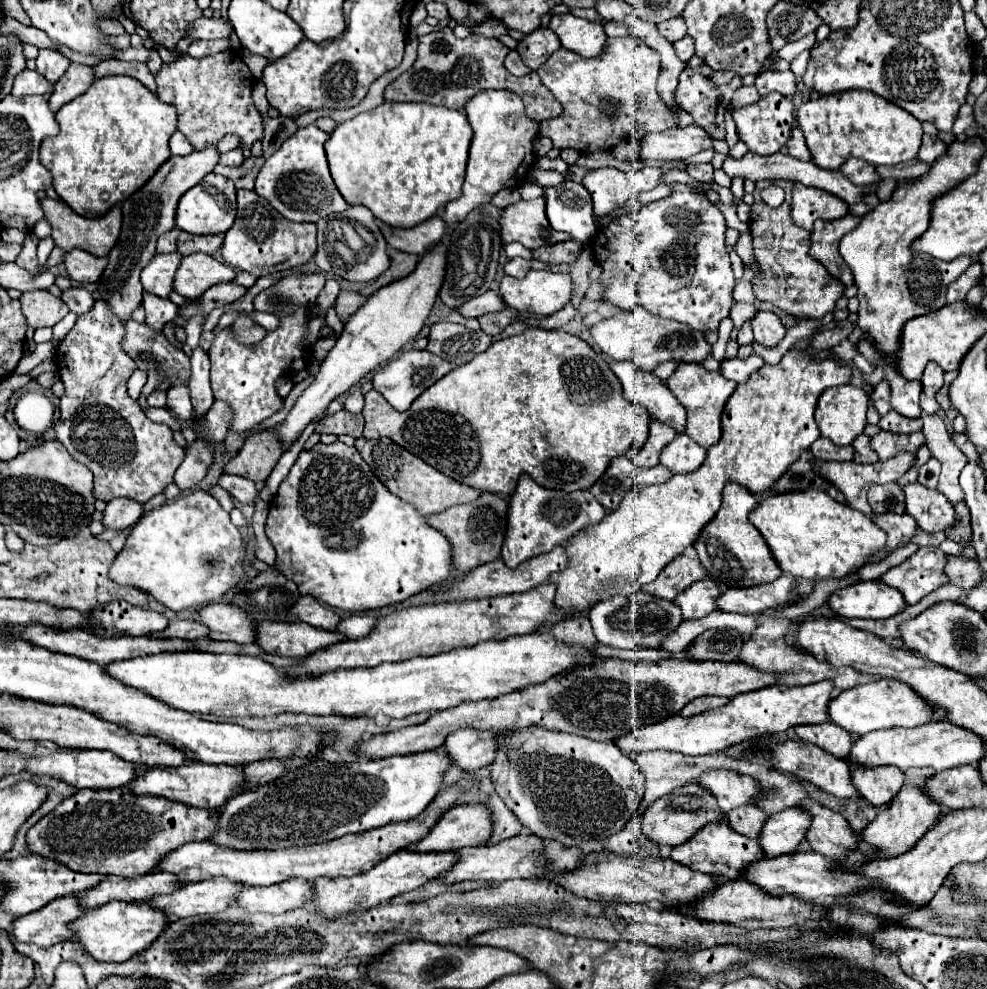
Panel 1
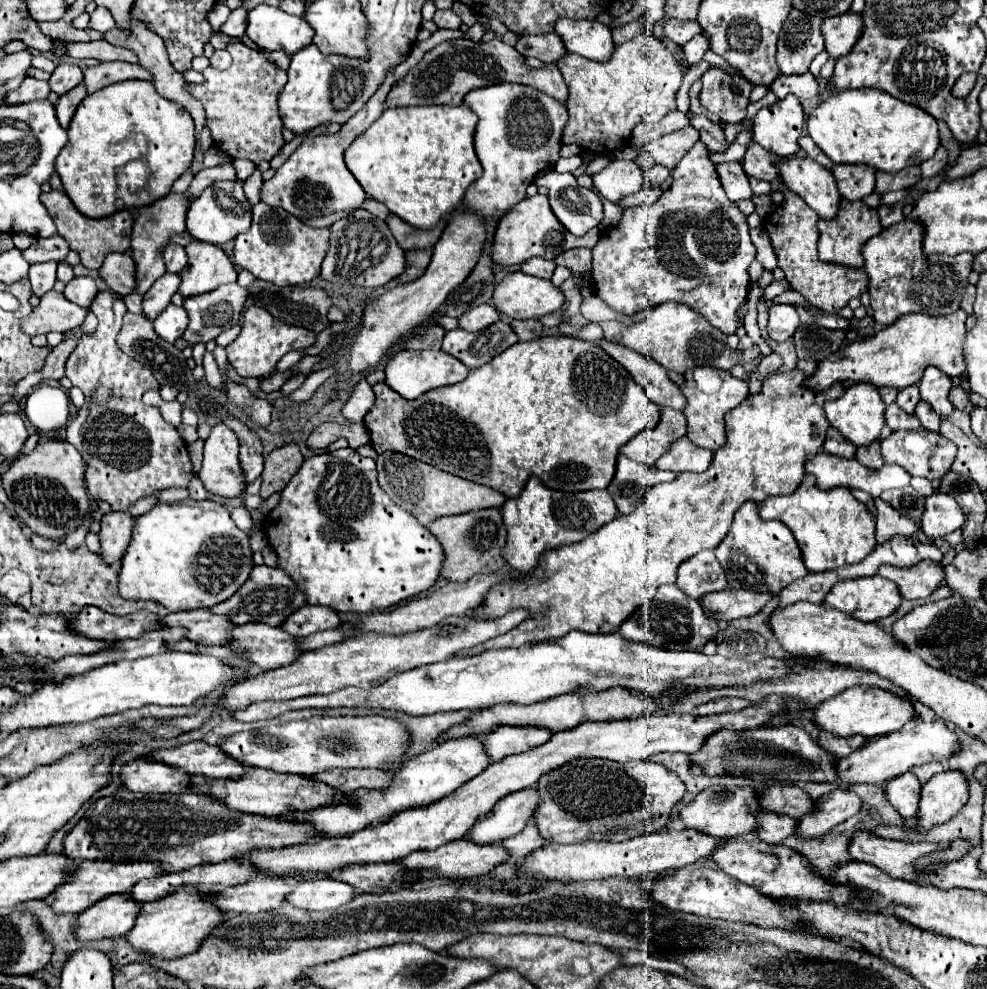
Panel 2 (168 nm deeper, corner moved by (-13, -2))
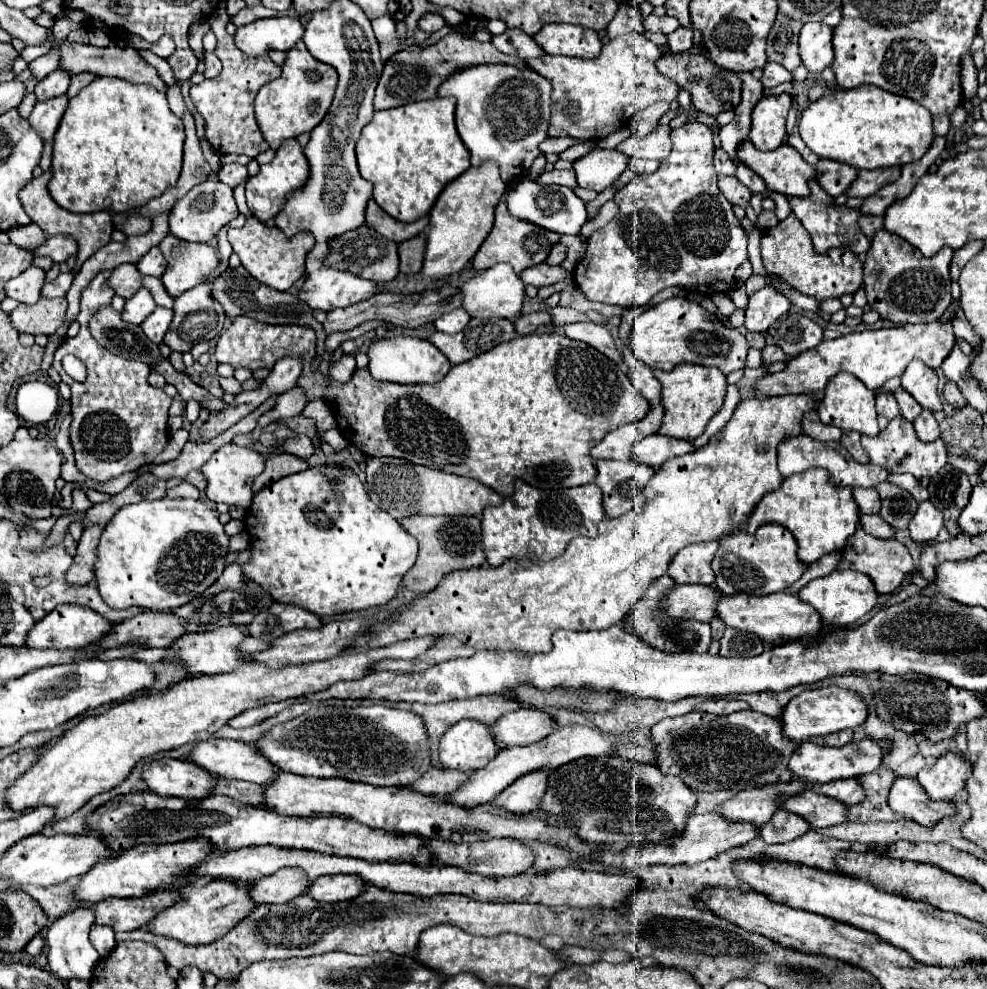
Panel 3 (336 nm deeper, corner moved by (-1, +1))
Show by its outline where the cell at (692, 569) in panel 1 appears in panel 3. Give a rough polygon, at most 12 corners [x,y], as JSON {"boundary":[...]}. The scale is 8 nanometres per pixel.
{"boundary":[[718,543],[684,547],[668,575],[676,583],[714,583]]}

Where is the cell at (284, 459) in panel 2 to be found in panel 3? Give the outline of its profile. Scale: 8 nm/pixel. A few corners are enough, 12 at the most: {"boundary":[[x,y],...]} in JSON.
{"boundary":[[276,453],[254,479],[258,493],[286,475],[300,473],[310,465],[290,453]]}

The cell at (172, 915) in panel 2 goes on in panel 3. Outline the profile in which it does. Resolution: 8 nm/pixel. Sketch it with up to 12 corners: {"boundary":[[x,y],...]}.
{"boundary":[[198,877],[146,925],[214,943],[256,909],[252,883]]}

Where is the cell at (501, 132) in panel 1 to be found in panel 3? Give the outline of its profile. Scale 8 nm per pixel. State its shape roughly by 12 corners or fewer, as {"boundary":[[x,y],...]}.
{"boundary":[[464,67],[456,99],[472,167],[526,177],[548,137],[550,85],[532,69]]}

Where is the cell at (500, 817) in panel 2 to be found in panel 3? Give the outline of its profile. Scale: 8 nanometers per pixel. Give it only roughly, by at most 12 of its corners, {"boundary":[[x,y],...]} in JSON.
{"boundary":[[532,771],[506,787],[494,805],[524,815],[538,809],[548,773]]}

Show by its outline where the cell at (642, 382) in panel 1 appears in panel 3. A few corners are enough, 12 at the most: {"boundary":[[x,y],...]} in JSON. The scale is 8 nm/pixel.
{"boundary":[[568,323],[568,339],[588,343],[620,365],[610,331],[598,323]]}

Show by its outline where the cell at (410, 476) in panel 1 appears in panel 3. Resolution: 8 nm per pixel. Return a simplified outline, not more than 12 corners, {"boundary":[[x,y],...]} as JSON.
{"boundary":[[368,457],[368,497],[394,519],[474,515],[504,497],[470,477]]}

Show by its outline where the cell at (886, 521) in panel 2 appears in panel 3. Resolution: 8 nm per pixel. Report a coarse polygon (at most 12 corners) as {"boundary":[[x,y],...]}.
{"boundary":[[854,489],[860,513],[878,513],[876,489]]}

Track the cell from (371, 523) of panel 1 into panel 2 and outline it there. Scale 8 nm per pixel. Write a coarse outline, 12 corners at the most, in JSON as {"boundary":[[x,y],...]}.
{"boundary":[[352,448],[316,454],[262,528],[310,604],[378,612],[444,548]]}

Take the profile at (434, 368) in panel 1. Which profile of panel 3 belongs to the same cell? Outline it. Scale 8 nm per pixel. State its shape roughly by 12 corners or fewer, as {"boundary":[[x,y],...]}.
{"boundary":[[384,337],[368,349],[372,377],[438,383],[450,361],[428,339]]}

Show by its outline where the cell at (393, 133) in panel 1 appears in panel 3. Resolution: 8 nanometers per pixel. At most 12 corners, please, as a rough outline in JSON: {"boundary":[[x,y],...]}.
{"boundary":[[452,97],[376,111],[360,175],[394,219],[470,167]]}

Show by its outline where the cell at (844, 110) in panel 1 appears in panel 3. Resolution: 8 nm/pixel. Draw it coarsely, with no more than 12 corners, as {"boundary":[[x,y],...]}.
{"boundary":[[876,85],[800,113],[822,159],[856,169],[918,161],[932,115]]}

